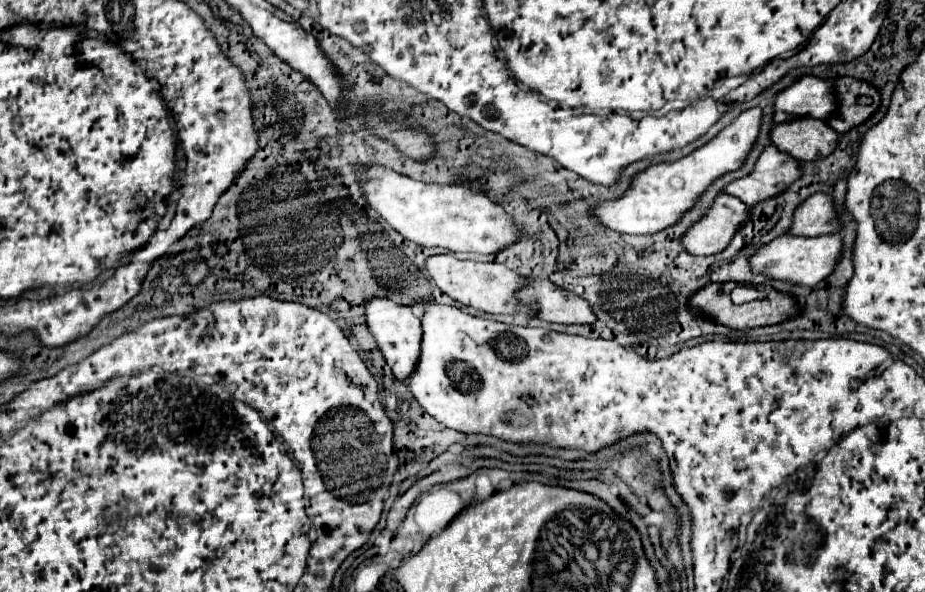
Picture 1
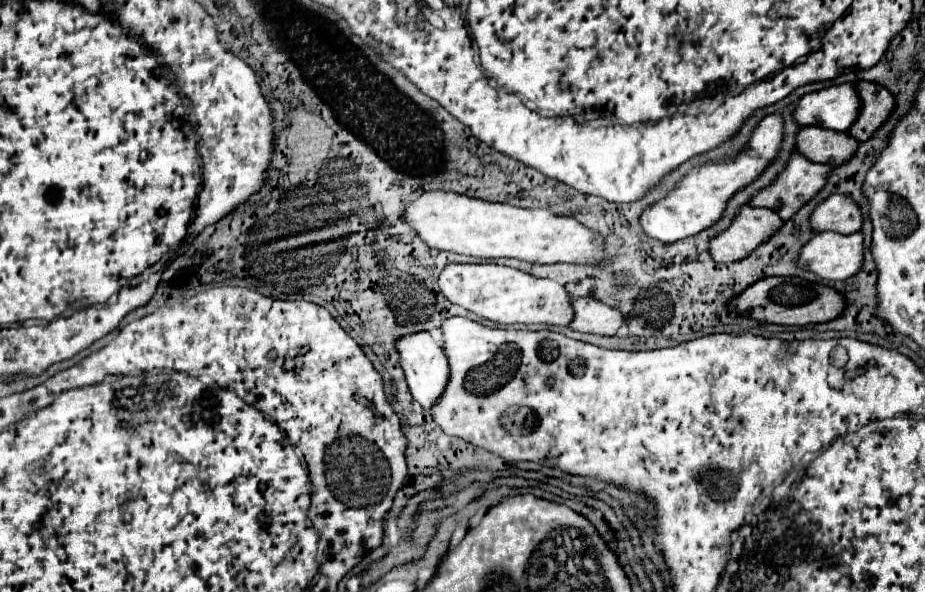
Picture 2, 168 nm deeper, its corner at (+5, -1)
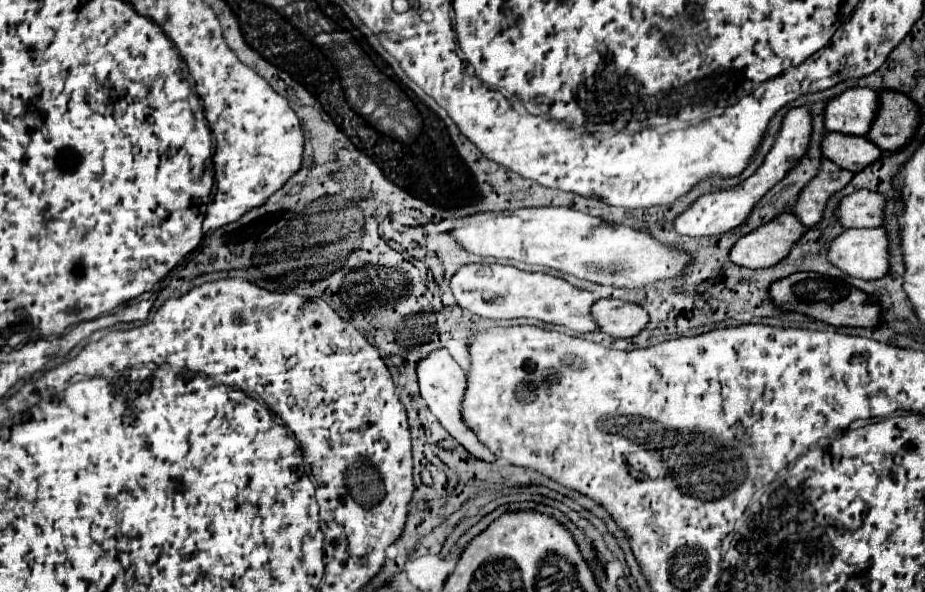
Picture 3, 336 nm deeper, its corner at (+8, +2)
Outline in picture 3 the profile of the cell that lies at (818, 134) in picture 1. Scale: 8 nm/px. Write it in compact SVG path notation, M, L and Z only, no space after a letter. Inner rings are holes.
M827 133L823 139L823 155L839 167L857 173L861 167L873 163L873 159L879 159L881 149L873 147L873 143L869 143L865 137Z

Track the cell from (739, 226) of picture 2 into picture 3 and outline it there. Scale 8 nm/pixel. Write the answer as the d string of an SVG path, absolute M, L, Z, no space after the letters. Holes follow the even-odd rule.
M783 213L765 227L741 237L731 249L729 259L747 269L773 267L773 263L789 255L789 247L793 247L805 231L807 227L793 213Z

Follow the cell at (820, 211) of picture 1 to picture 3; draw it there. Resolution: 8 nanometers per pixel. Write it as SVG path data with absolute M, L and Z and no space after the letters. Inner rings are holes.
M855 191L837 207L839 221L849 227L881 227L885 223L885 197L877 191Z

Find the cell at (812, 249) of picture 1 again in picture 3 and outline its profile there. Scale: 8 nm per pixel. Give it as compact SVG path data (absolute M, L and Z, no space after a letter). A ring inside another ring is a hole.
M883 227L847 229L831 243L827 257L851 277L881 279L891 269L887 231Z

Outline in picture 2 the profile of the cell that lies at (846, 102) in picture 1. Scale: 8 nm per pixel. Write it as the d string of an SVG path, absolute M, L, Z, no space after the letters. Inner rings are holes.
M856 82L854 88L860 96L860 114L848 134L858 142L864 142L888 118L894 108L894 98L888 90L884 90L884 86L876 86L874 82Z

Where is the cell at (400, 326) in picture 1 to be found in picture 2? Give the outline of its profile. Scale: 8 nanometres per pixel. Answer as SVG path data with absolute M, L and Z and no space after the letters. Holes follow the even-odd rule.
M414 332L408 336L400 336L396 340L396 352L400 354L400 366L404 370L408 388L416 402L420 402L426 410L436 402L448 382L448 360L436 340L428 332Z

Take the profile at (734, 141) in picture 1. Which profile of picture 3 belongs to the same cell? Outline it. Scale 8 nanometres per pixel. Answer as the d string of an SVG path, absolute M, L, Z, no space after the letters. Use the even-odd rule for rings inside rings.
M809 107L789 109L789 113L783 119L781 131L775 139L775 145L769 151L769 155L765 157L763 165L757 169L757 173L733 189L715 191L715 193L709 193L709 195L703 195L701 199L697 199L695 205L691 205L683 215L679 215L675 219L675 231L681 235L691 235L691 237L723 235L723 233L739 227L741 223L745 223L749 219L749 215L753 213L753 207L759 203L759 199L771 187L775 187L799 163L799 159L807 153L809 143L811 143L811 133L813 133L813 119L811 119Z

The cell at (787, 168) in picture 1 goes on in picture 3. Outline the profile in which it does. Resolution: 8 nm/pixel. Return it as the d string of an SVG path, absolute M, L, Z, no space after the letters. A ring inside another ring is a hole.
M825 159L819 167L817 177L801 191L797 203L793 205L793 213L801 219L803 225L813 227L821 221L823 211L827 207L827 201L841 189L849 185L849 179L853 179L853 173L845 171L843 167L837 167L829 159Z

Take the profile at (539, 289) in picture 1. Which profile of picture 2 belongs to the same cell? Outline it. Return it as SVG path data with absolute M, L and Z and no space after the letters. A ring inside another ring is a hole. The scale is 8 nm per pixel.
M572 298L572 310L574 318L570 322L572 330L578 332L592 332L592 334L602 334L602 336L614 336L616 330L624 324L624 316L598 302L596 298Z

